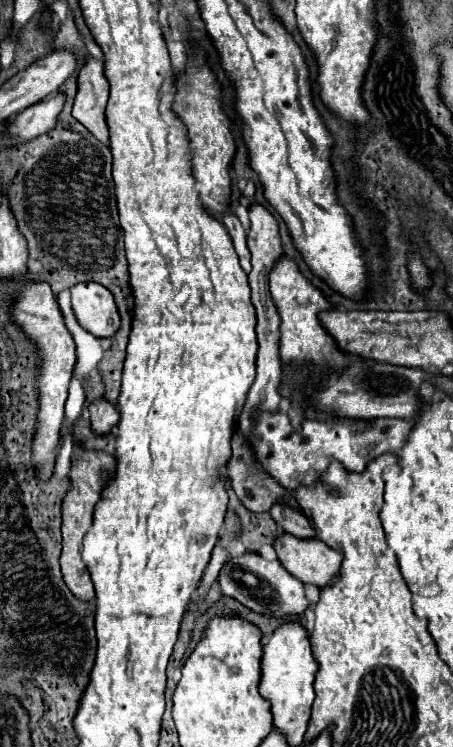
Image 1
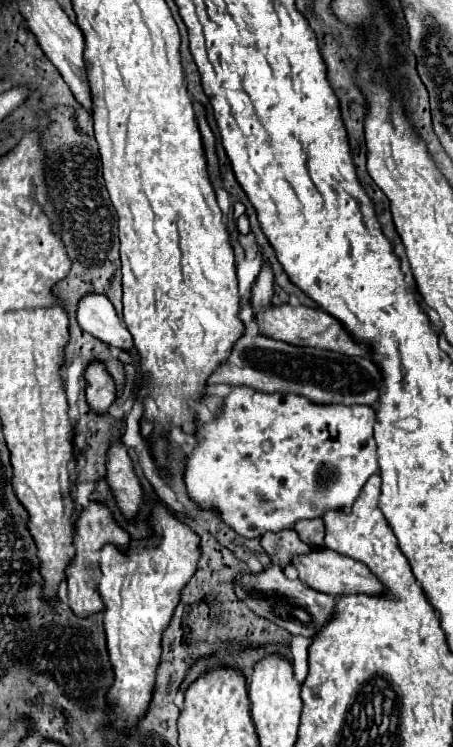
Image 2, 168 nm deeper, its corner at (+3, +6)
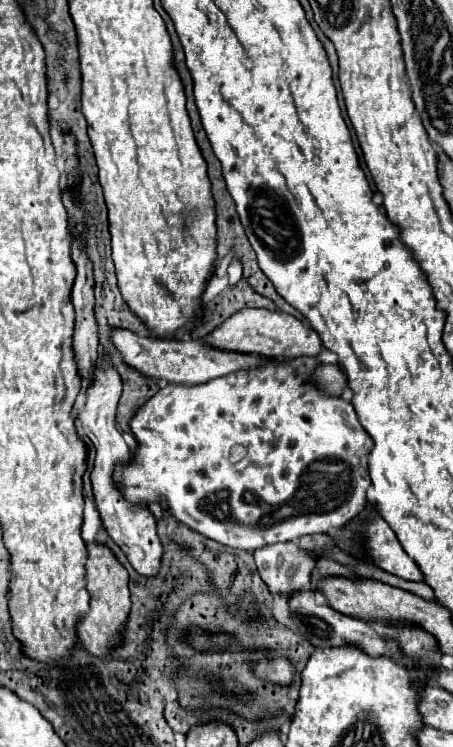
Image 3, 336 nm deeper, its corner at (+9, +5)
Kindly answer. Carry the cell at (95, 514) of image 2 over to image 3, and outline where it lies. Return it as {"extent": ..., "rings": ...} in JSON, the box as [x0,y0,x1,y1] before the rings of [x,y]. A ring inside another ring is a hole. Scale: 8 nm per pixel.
{"extent":[77,542,131,658],"rings":[[[99,542],[87,544],[87,564],[85,564],[85,580],[87,580],[87,592],[91,596],[89,612],[77,622],[77,636],[85,650],[91,650],[93,656],[105,658],[109,648],[117,644],[117,634],[121,632],[121,626],[125,624],[125,618],[129,614],[131,602],[129,602],[129,588],[127,588],[127,570],[117,560],[111,548]]]}

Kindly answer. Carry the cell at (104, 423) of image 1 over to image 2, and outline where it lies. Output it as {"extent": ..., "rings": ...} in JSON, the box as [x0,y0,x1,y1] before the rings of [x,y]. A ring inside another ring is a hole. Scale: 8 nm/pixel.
{"extent":[85,361,115,413],"rings":[[[91,361],[85,369],[87,403],[95,413],[107,413],[115,401],[115,383],[101,361]]]}

